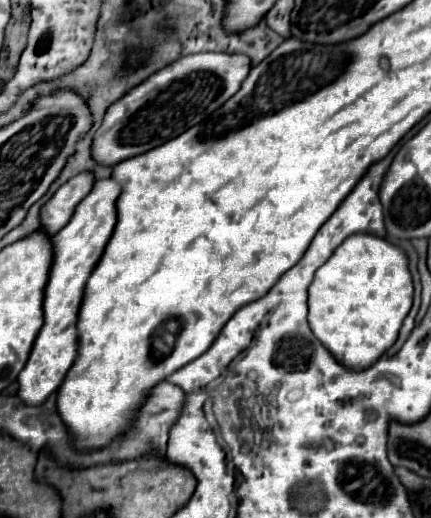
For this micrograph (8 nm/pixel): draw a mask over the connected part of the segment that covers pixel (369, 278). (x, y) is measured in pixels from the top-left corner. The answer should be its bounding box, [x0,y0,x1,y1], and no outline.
[308,234,412,370]

